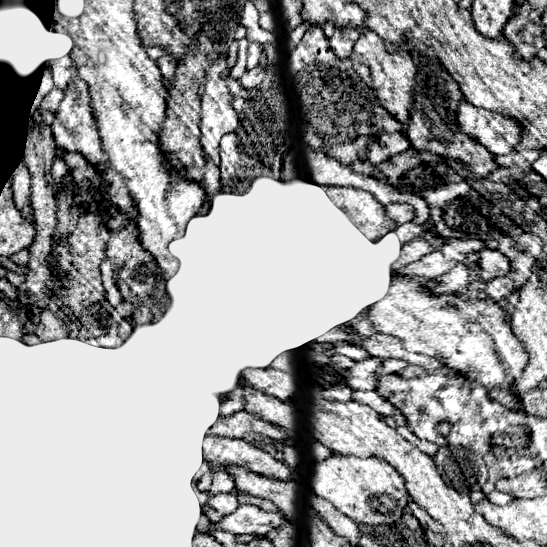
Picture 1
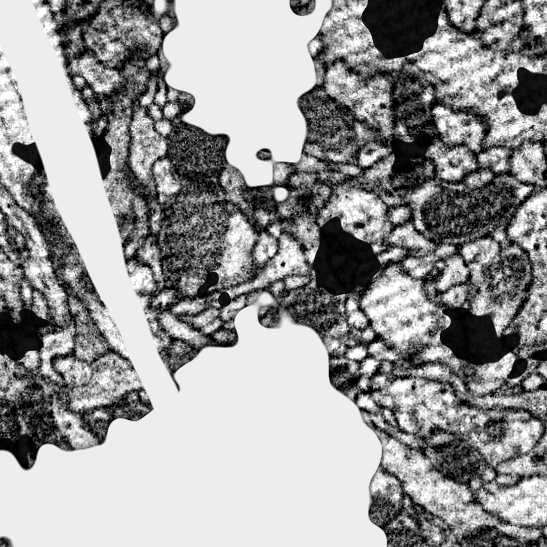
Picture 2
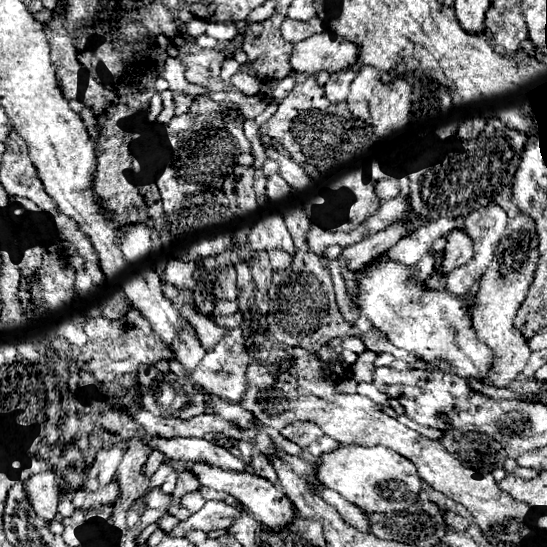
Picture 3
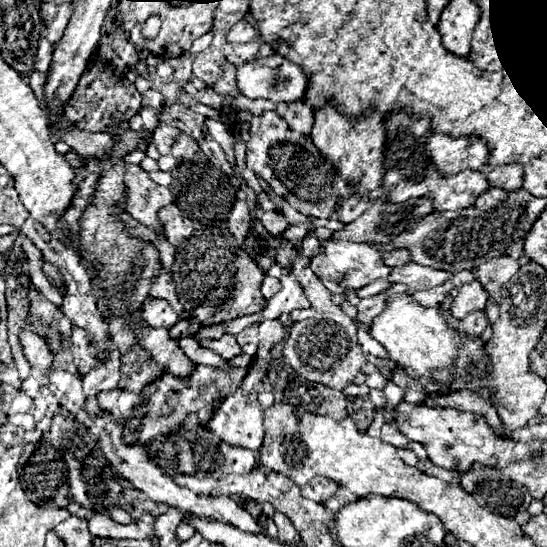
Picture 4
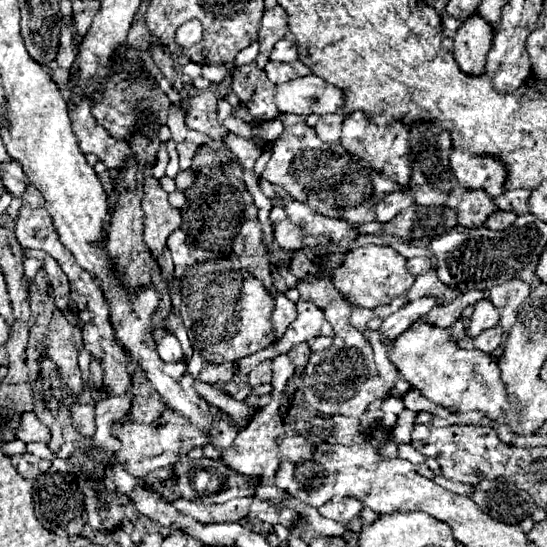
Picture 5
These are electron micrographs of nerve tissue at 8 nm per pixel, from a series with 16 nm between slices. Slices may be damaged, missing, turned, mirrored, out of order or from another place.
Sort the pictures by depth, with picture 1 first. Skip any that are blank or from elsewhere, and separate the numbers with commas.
1, 3, 5, 2, 4

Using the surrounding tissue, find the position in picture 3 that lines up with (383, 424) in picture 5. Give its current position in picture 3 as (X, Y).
(343, 362)

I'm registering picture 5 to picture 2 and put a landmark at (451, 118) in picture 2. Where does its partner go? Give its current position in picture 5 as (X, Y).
(468, 165)

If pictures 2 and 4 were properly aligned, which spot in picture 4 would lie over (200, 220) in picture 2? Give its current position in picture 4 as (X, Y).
(213, 259)

